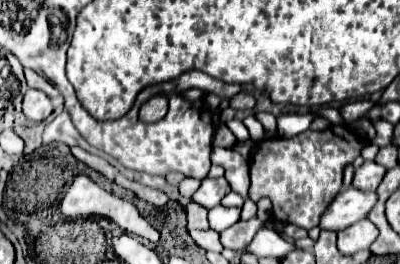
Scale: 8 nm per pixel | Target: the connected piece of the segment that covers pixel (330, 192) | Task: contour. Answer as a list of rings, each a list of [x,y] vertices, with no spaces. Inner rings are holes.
[[[329,127],[325,131],[303,131],[295,137],[273,137],[261,140],[257,144],[259,149],[251,161],[251,189],[249,197],[257,203],[261,197],[269,197],[273,203],[273,219],[281,223],[293,223],[305,229],[317,227],[321,213],[327,209],[327,205],[333,201],[333,197],[341,189],[343,181],[343,169],[347,163],[353,163],[359,155],[361,147],[365,145],[363,139],[359,139],[349,127]]]

